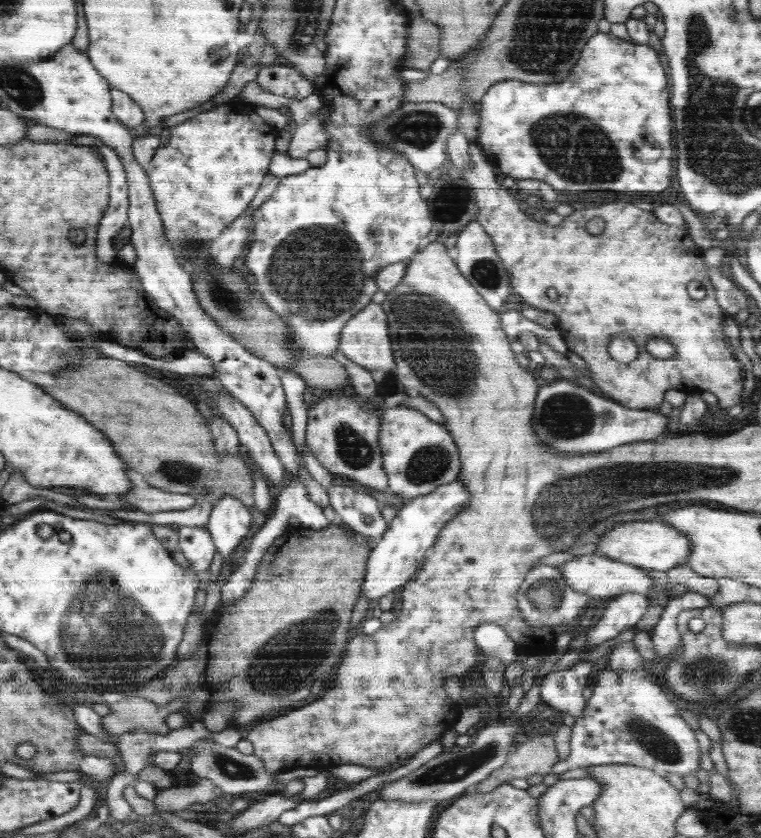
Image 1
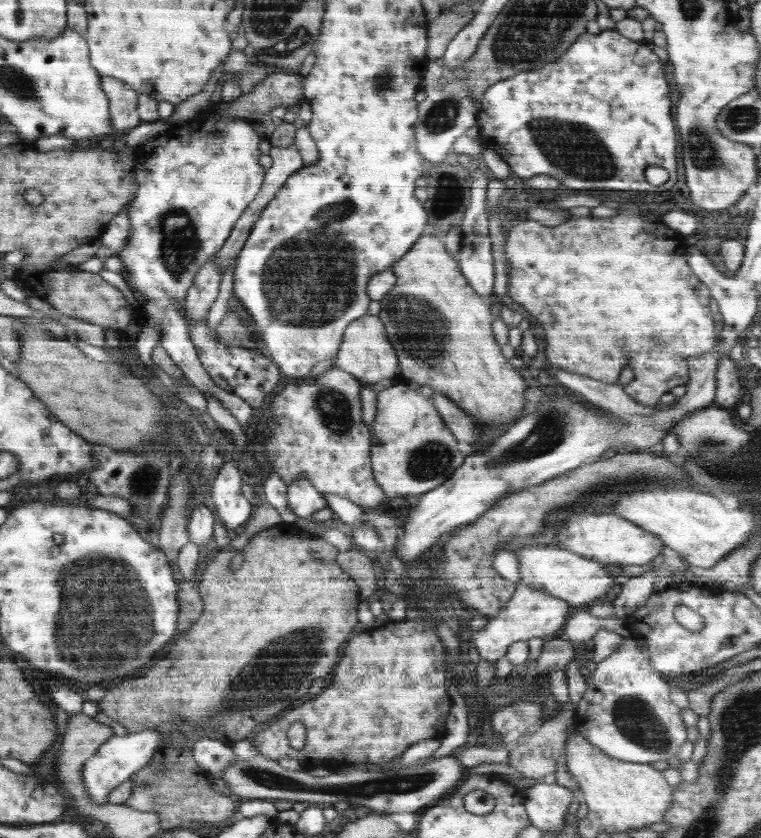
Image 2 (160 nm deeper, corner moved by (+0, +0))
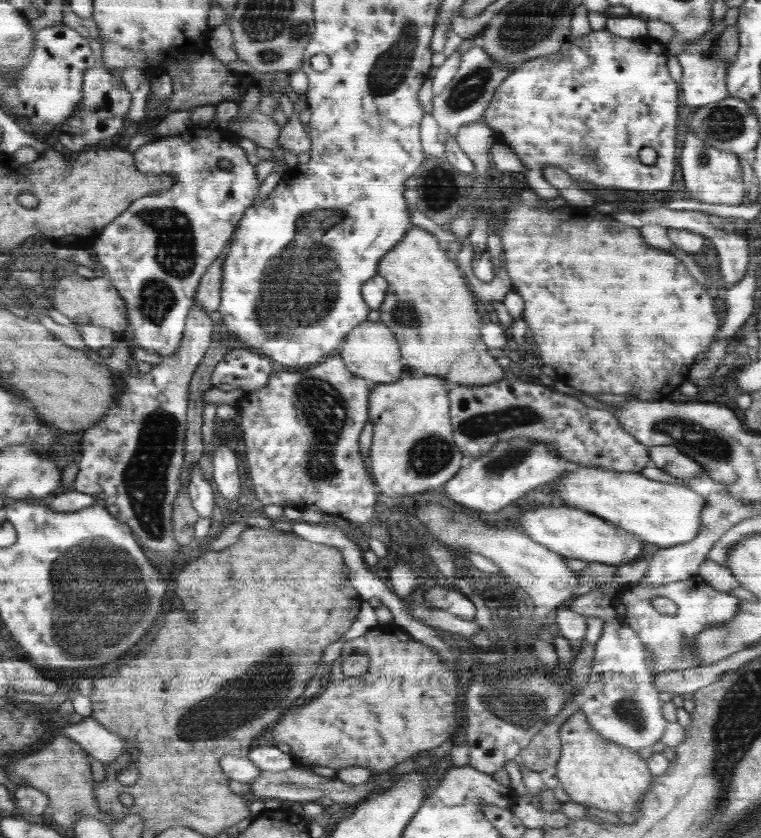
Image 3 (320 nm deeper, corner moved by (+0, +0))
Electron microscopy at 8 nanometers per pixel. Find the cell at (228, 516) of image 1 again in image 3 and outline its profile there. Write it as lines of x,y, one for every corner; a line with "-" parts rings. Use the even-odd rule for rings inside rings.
217,442
215,450
211,456
211,461
214,465
213,478
218,486
218,492
226,498
226,500
242,501
238,498
240,494
240,474
238,473
238,461
236,460
236,453
224,442

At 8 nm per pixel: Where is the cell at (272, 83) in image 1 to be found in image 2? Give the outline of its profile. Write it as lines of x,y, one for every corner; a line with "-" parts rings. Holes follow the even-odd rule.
271,72
269,75
259,82
250,92
240,95
234,102
227,103
220,101
215,103
212,107
217,110
218,114
226,114
229,116
238,116
238,117
248,117
250,114
268,114
274,107
282,106
288,110
298,108
299,103
296,103
296,98
298,96
304,96
304,78
301,78
300,74
287,74
287,73
274,73

